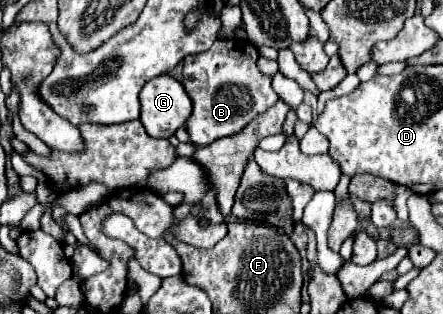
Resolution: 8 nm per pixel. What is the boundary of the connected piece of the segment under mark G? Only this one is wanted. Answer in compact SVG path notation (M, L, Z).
M166 74L152 78L142 88L140 104L140 122L152 138L170 138L186 124L192 112L192 102L184 86Z

